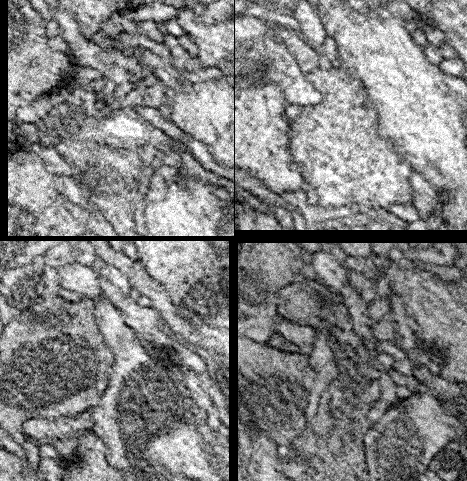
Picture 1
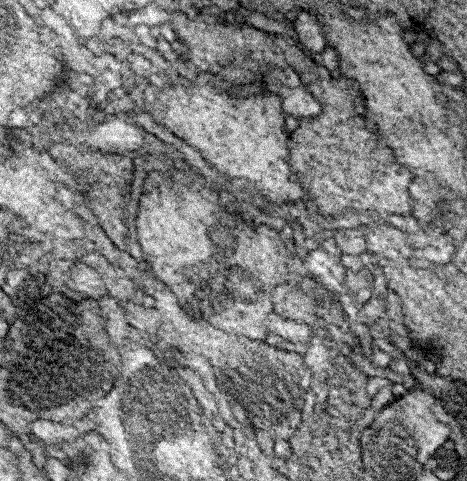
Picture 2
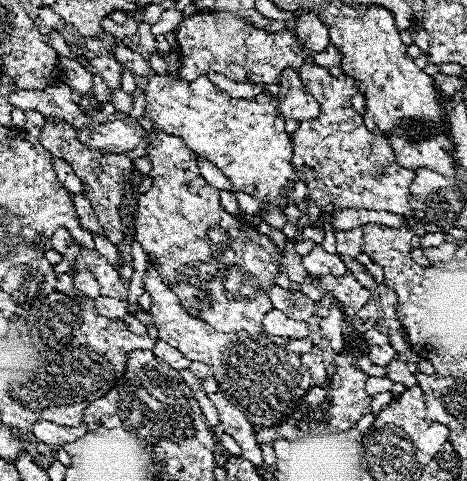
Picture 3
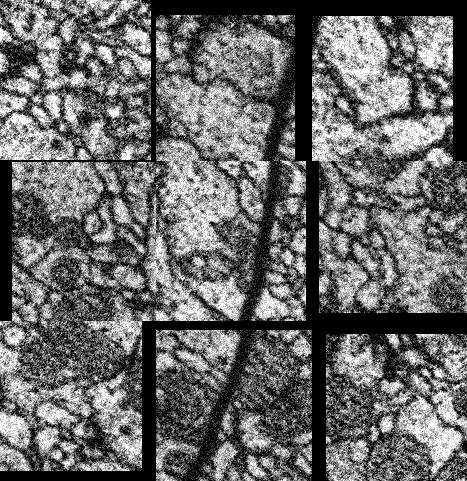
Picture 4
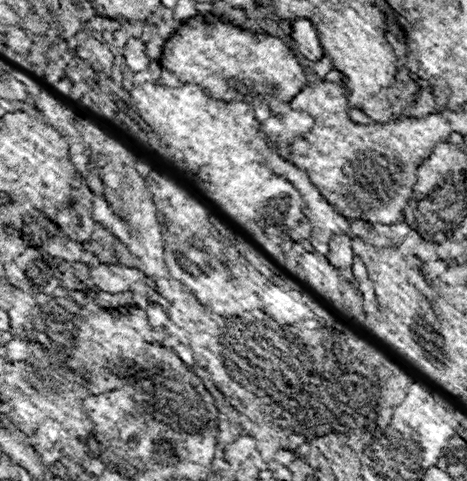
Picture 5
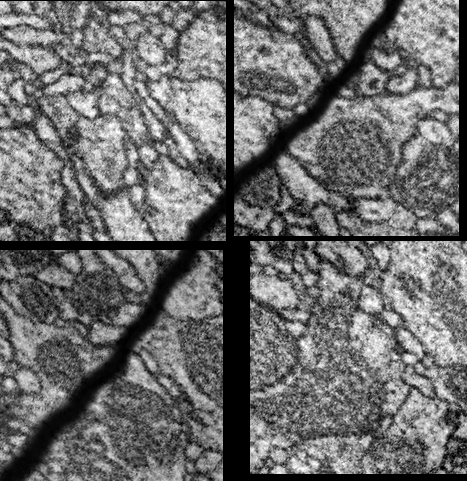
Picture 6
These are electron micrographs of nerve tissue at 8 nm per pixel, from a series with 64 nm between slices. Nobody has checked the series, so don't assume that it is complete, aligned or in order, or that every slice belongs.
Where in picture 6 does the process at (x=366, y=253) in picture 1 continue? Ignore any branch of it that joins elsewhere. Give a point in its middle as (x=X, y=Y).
(x=324, y=215)

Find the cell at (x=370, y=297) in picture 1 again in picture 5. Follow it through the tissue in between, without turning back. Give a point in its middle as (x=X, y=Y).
(x=355, y=374)

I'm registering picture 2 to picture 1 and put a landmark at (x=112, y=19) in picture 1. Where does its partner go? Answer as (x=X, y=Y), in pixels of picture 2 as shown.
(x=105, y=24)

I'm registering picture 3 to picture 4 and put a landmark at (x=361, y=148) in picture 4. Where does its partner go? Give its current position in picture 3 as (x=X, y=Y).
(x=374, y=145)

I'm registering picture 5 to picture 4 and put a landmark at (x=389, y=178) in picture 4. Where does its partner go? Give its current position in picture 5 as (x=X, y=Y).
(x=374, y=206)

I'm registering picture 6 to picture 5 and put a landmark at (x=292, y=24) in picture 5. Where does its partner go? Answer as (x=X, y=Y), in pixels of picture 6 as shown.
(x=304, y=22)

